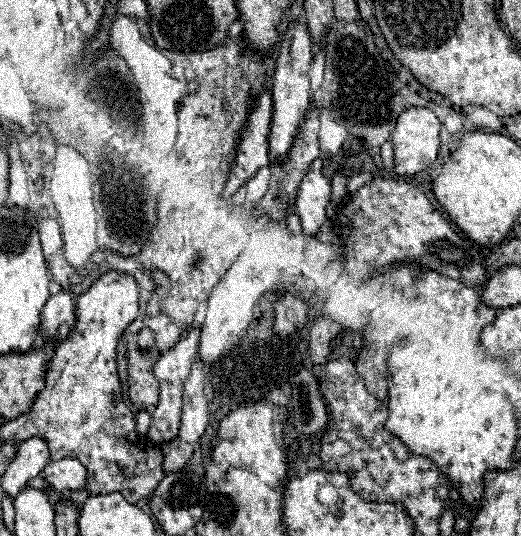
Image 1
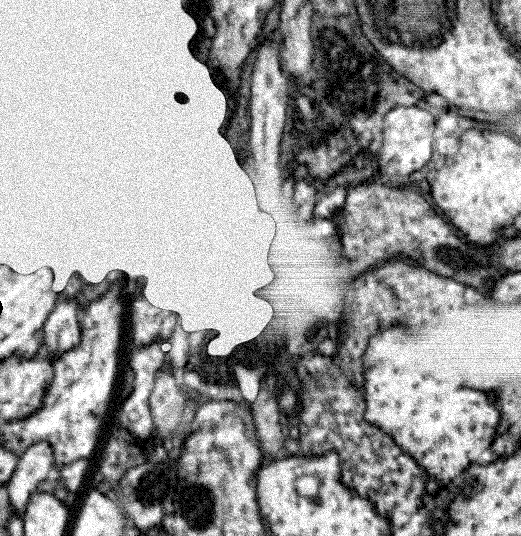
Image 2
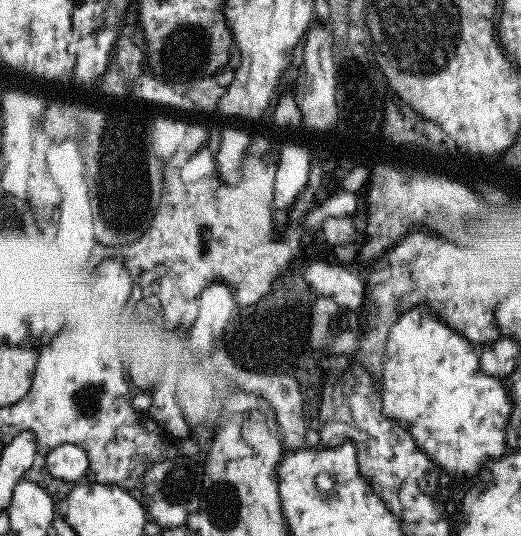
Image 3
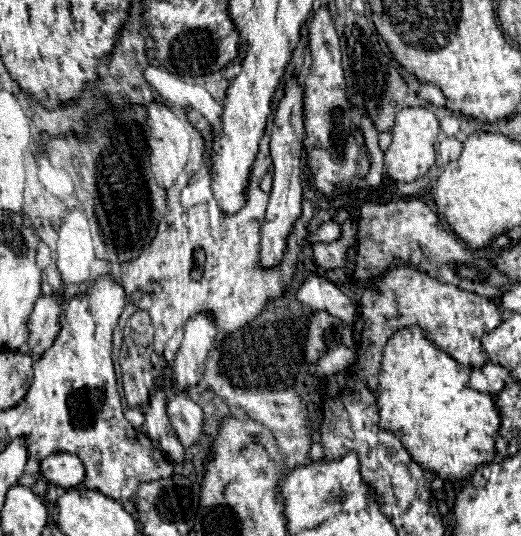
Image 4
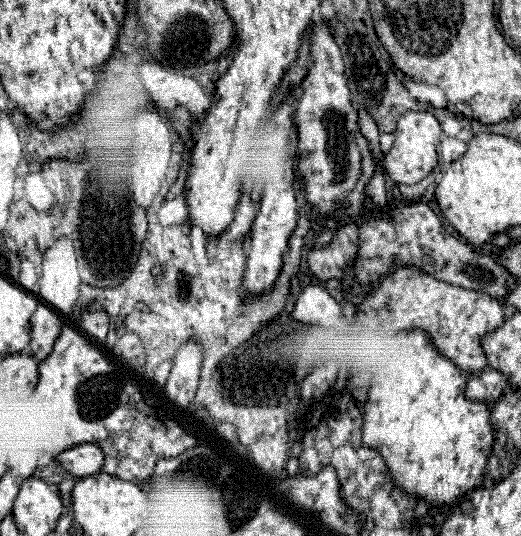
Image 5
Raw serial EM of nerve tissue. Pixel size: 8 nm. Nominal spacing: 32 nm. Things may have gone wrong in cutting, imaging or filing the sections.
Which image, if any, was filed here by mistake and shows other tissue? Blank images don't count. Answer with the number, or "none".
none

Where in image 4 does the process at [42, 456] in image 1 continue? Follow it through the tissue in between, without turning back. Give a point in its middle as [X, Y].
[12, 464]

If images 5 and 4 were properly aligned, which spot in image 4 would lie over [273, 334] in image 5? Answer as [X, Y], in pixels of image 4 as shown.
[281, 316]

